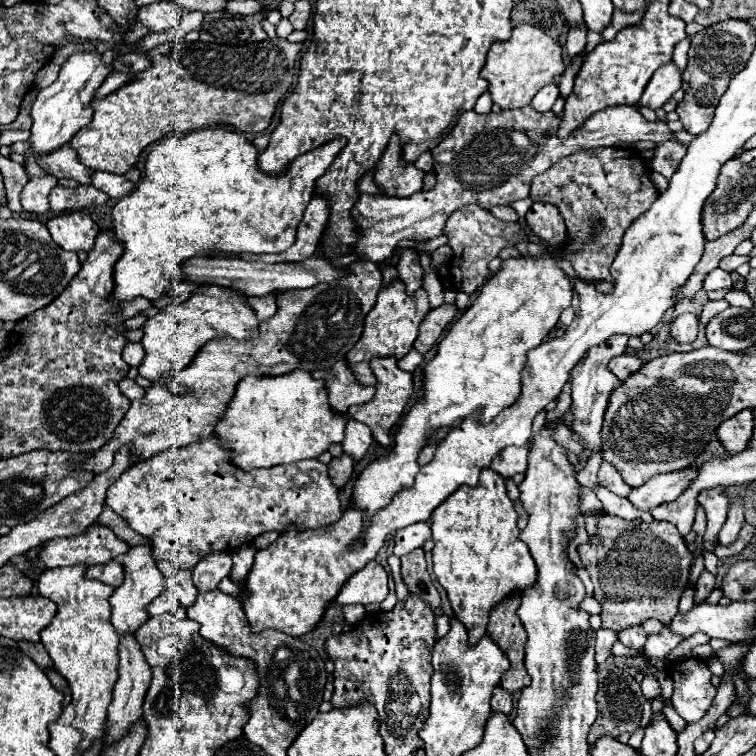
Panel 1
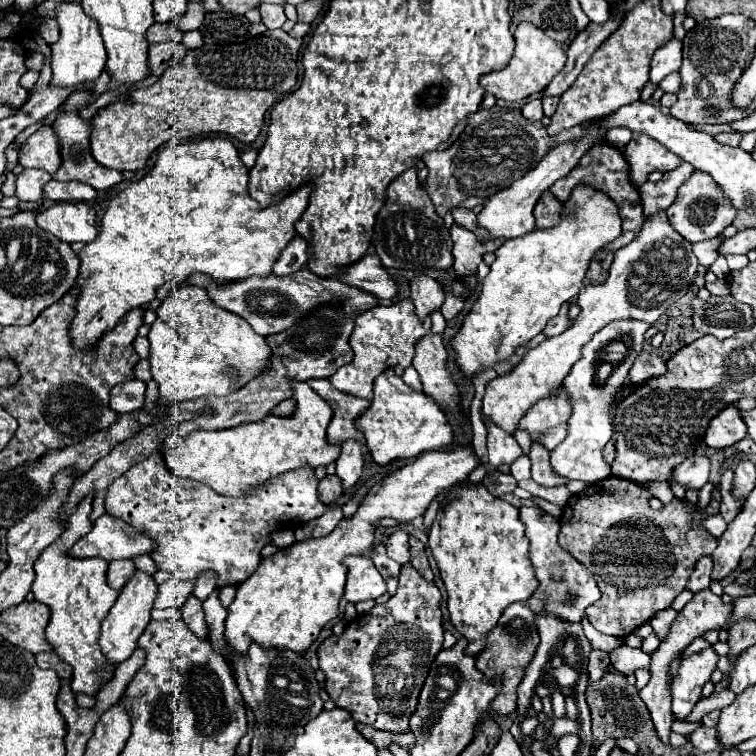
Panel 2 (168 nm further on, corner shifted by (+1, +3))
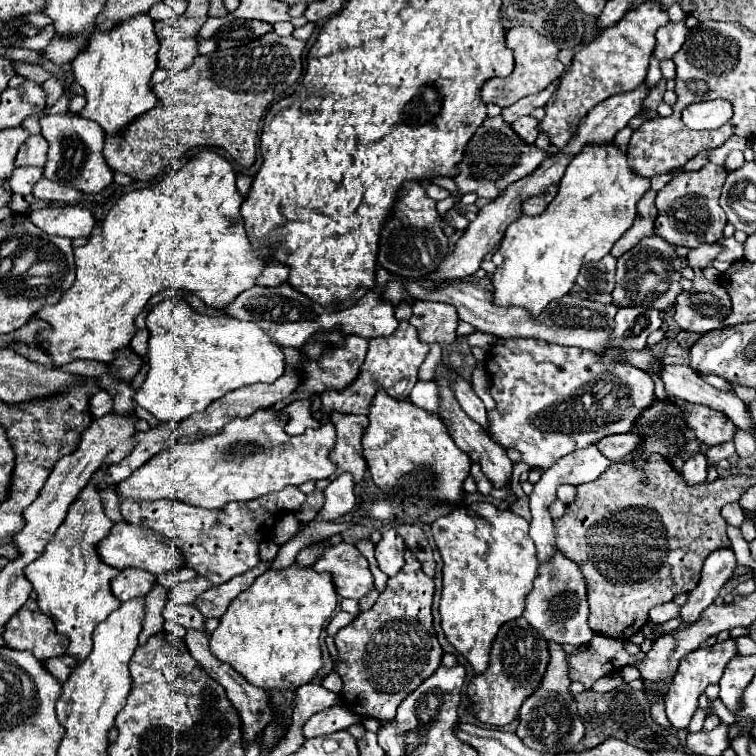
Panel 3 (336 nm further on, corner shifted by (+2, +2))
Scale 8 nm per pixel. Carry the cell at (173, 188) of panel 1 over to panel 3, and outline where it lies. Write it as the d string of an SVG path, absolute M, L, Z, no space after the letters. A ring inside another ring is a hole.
M204 149L158 185L124 195L106 215L100 235L92 235L86 245L74 249L76 281L72 287L56 305L46 305L34 315L34 319L50 325L50 329L38 331L38 345L46 349L52 365L62 367L76 359L112 363L116 351L130 345L130 339L136 333L136 315L144 309L148 299L162 289L190 291L208 307L224 309L242 291L254 287L266 261L252 249L246 237L240 205L242 197L236 189L232 165L212 149Z

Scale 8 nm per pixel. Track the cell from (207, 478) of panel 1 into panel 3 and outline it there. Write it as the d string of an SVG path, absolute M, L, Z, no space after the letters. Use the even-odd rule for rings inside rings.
M282 489L274 497L260 497L242 505L226 505L226 509L194 509L174 501L126 501L120 505L124 519L138 527L154 529L174 541L186 559L186 567L198 571L214 587L230 581L232 577L256 567L260 563L258 547L276 523L278 515L290 513L302 505L306 495L300 489Z

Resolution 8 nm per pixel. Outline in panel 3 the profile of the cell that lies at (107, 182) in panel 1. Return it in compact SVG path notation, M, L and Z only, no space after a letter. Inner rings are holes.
M44 115L40 117L40 135L50 143L48 161L44 165L44 177L60 185L76 187L82 193L98 193L112 183L114 171L104 159L104 137L102 129L94 121L74 117L74 115Z

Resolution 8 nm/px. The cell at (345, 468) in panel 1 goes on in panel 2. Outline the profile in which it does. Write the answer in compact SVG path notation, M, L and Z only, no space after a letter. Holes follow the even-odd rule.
M325 476L319 482L319 496L325 504L333 504L339 496L341 496L343 488L341 488L341 480L337 476Z

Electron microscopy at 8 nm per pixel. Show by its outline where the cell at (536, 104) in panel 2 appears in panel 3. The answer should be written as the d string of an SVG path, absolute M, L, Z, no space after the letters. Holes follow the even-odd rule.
M526 115L526 117L520 117L518 121L514 121L512 129L514 129L514 133L516 133L516 135L518 135L518 137L520 137L524 143L532 145L532 143L536 141L536 137L538 137L536 125L538 125L538 121L536 121L534 117Z

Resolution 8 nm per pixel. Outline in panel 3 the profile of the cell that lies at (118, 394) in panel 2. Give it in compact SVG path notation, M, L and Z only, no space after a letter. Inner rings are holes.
M98 391L96 395L92 395L92 397L90 397L88 411L90 411L92 419L98 419L98 417L102 417L102 415L110 413L110 411L112 411L112 407L114 407L114 403L112 403L110 393L106 393L106 391Z

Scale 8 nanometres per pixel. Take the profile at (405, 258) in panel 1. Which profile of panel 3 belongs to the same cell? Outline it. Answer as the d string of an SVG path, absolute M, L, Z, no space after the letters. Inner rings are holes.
M416 301L410 323L416 327L418 337L428 345L440 343L448 347L456 341L458 315L448 303Z

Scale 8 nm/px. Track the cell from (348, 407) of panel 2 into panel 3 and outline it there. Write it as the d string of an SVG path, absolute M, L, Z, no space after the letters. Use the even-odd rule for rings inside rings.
M338 413L332 417L332 423L336 427L336 445L330 459L336 465L336 473L328 477L328 481L340 477L342 473L350 473L354 477L354 483L358 483L364 477L366 463L362 457L362 435L368 427L368 417L364 415L346 415L338 417Z

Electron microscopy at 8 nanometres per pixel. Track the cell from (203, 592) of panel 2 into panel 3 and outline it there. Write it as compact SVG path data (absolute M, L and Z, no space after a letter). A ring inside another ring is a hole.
M168 601L164 607L164 619L174 621L182 625L184 629L196 629L196 631L206 631L204 627L204 617L192 607L192 605L178 605L174 601Z

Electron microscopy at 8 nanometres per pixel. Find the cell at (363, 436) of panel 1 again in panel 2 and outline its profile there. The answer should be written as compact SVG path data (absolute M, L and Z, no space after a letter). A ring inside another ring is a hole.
M355 438L343 442L343 446L341 446L341 454L337 458L337 476L341 478L343 488L351 488L363 472L361 448L363 448L361 442L357 442Z

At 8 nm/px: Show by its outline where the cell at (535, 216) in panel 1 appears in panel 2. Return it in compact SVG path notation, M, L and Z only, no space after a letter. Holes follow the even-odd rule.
M543 192L541 198L537 200L535 212L533 212L537 228L551 228L551 226L559 224L561 210L563 210L563 204L559 200L555 200L555 196L551 192Z

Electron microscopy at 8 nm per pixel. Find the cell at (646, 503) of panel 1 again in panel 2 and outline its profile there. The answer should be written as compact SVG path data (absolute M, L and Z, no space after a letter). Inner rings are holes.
M691 456L671 472L669 482L681 484L687 490L701 490L707 484L707 478L709 478L709 458Z

